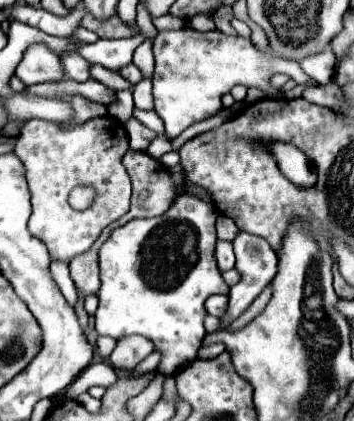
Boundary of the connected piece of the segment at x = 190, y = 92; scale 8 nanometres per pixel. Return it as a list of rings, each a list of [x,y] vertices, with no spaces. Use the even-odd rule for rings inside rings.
[[[192,27],[180,31],[164,31],[154,39],[154,111],[164,121],[166,137],[172,141],[196,121],[214,117],[222,109],[222,95],[234,85],[260,89],[266,97],[276,97],[270,77],[276,73],[290,75],[298,85],[316,83],[308,77],[296,61],[284,61],[272,53],[264,53],[244,37],[228,37],[220,31],[200,33]]]

